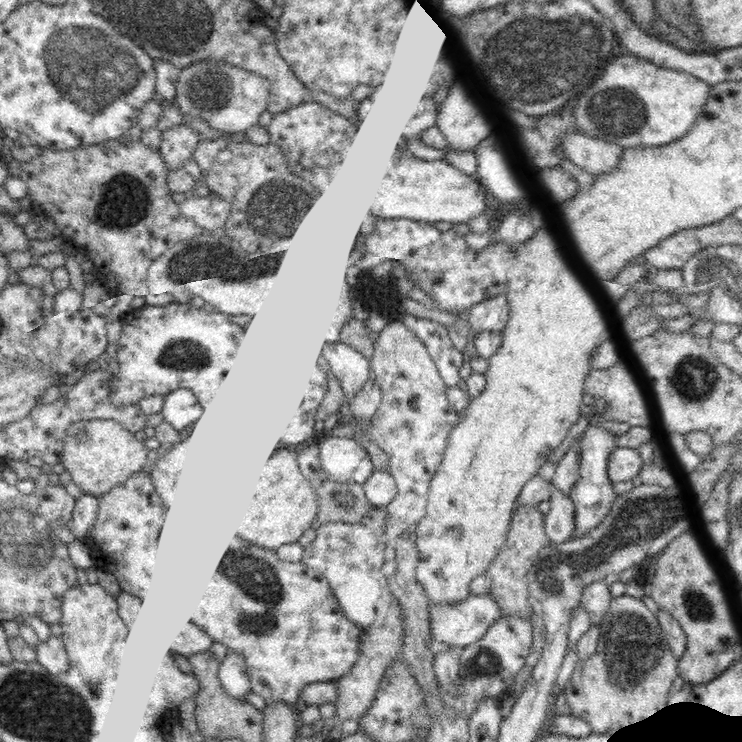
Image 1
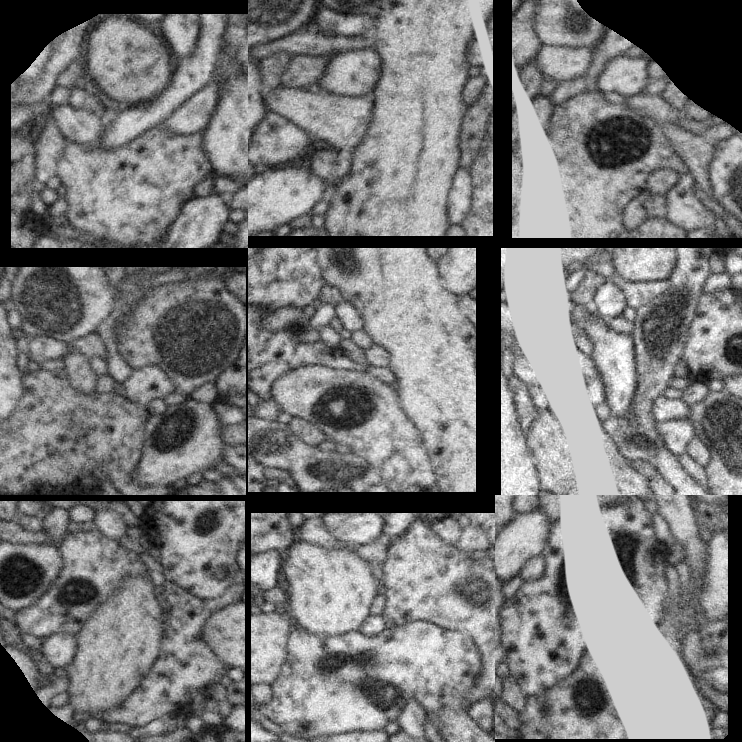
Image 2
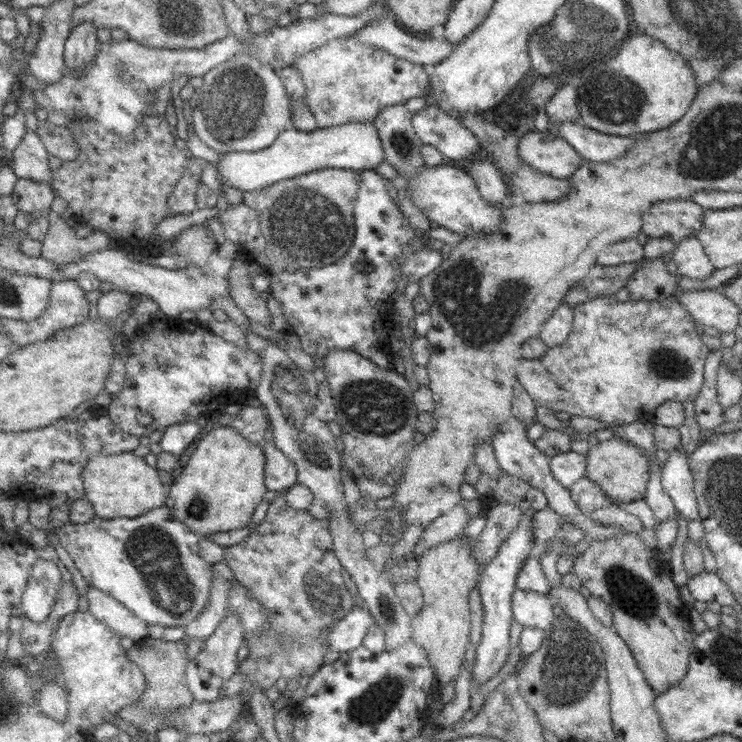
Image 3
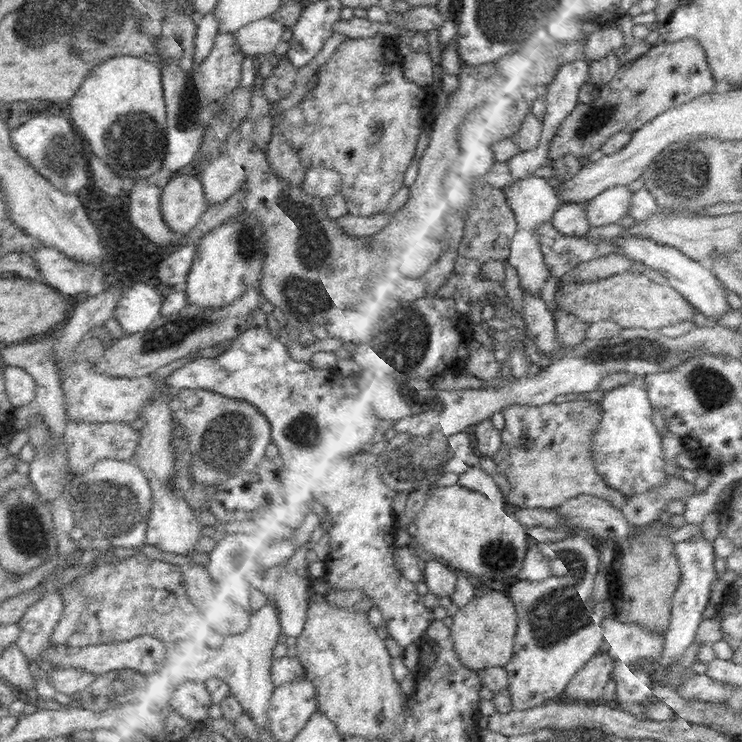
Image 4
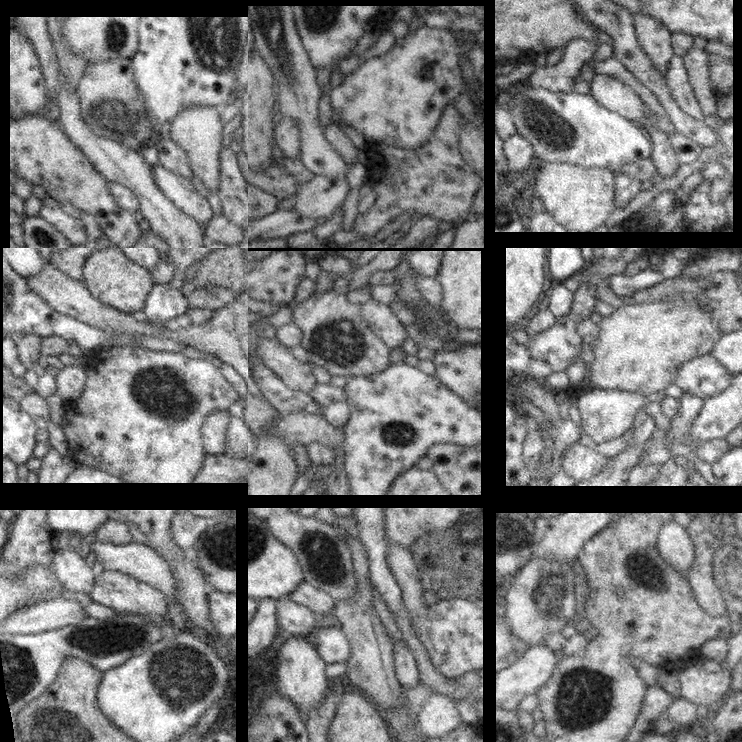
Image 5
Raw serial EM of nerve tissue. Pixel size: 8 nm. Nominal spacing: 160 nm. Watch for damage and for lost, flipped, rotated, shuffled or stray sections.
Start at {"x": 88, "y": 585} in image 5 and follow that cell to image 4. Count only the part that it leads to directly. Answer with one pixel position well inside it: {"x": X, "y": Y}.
{"x": 263, "y": 37}

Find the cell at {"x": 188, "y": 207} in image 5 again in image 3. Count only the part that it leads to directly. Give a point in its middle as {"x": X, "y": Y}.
{"x": 531, "y": 609}

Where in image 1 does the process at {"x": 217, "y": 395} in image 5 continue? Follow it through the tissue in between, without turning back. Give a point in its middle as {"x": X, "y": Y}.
{"x": 665, "y": 383}

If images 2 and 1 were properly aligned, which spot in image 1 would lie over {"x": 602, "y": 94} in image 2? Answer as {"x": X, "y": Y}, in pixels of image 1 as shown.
{"x": 723, "y": 337}

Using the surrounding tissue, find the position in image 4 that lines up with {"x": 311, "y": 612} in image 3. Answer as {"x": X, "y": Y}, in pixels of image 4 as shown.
{"x": 599, "y": 430}

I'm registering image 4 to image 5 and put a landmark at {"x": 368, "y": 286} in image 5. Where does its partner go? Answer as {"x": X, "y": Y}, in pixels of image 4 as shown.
{"x": 447, "y": 380}

